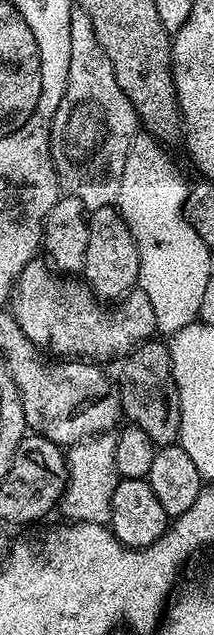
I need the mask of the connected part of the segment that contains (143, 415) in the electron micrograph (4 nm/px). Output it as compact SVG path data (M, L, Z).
M158 339L143 341L121 365L122 374L116 377L116 388L122 396L125 420L146 432L154 445L175 444L180 435L180 395L172 375L169 348Z

